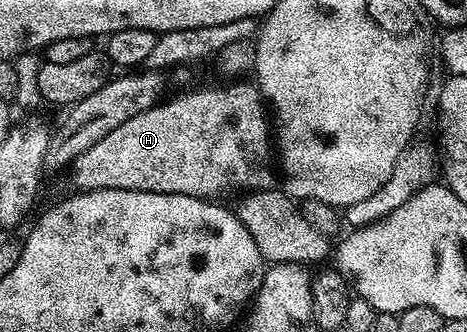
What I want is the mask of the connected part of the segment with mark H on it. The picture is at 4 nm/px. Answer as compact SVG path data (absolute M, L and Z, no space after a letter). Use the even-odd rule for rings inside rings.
M254 83L227 84L224 88L199 88L176 100L167 98L149 110L137 113L129 118L129 122L121 122L117 130L109 130L101 142L89 146L89 150L75 157L69 171L72 182L76 184L74 187L80 192L108 188L223 198L219 196L227 196L230 192L254 194L270 189L275 180L271 152L273 156L273 128L269 123L269 108L263 93Z

